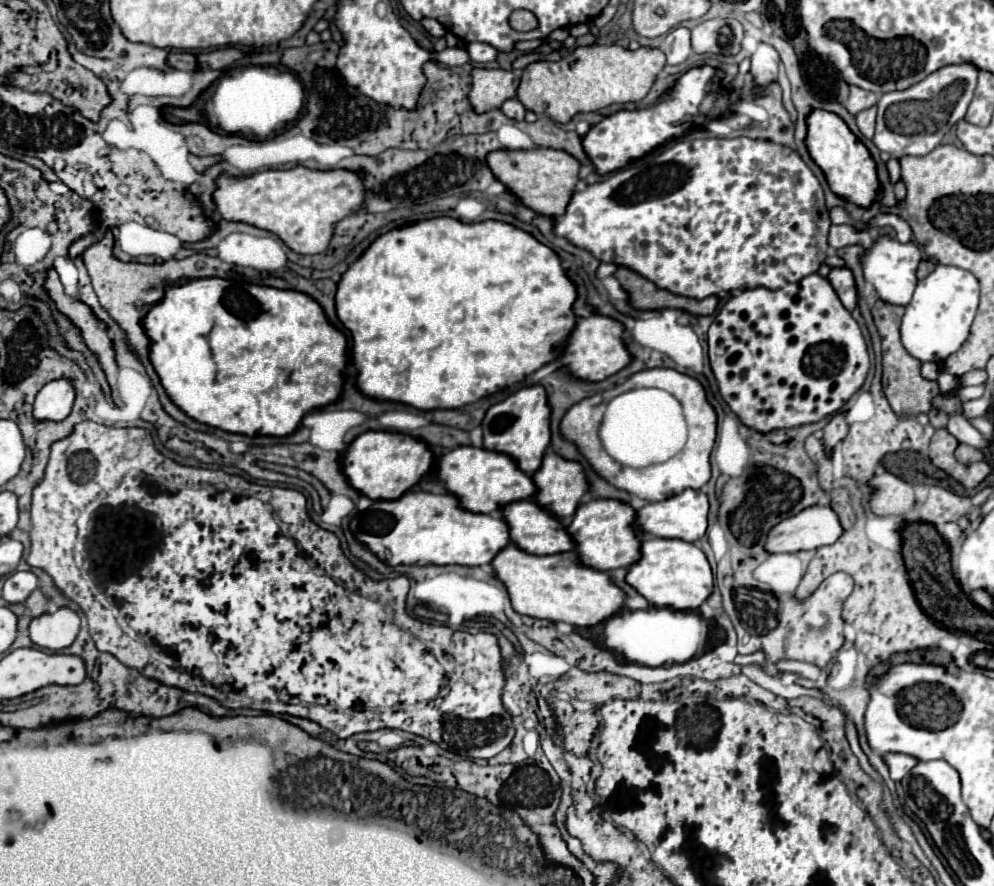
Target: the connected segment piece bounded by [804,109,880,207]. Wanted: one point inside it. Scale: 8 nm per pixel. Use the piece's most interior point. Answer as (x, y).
(849, 169)

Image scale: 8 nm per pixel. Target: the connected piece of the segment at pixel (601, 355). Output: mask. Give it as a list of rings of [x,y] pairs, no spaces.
[[[594,313],[586,319],[578,319],[564,345],[562,355],[558,355],[558,361],[562,361],[562,365],[576,379],[604,381],[606,377],[618,373],[622,367],[626,367],[630,363],[630,355],[620,339],[620,333],[622,333],[622,325],[610,317]]]

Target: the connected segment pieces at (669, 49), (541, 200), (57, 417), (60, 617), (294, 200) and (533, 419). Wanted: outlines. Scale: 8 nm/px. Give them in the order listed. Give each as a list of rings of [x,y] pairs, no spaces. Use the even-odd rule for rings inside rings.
[[[676,27],[674,31],[670,31],[664,37],[664,43],[662,43],[660,49],[666,55],[668,65],[684,63],[688,59],[688,55],[692,53],[692,49],[690,49],[690,29]]]
[[[534,147],[526,151],[500,149],[490,153],[490,157],[486,157],[486,165],[490,165],[494,177],[528,209],[548,217],[560,217],[564,213],[572,197],[572,189],[578,183],[578,171],[580,171],[580,163],[566,151],[546,147]]]
[[[56,379],[46,383],[34,401],[36,421],[64,421],[74,403],[74,387],[66,379]]]
[[[68,607],[44,613],[30,623],[30,639],[44,649],[60,651],[74,643],[80,631],[80,617]]]
[[[266,169],[248,177],[232,177],[222,173],[216,179],[212,201],[220,217],[226,221],[240,221],[266,229],[278,235],[294,253],[322,253],[330,243],[334,225],[362,205],[364,185],[362,173],[342,169]]]
[[[542,385],[522,387],[508,399],[492,405],[486,411],[486,415],[488,417],[484,417],[482,421],[484,447],[490,451],[506,453],[526,475],[536,473],[542,465],[542,455],[550,445],[550,407],[546,401],[544,387]]]

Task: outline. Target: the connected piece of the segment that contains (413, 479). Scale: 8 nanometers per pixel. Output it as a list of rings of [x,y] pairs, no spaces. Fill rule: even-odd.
[[[366,431],[348,445],[346,453],[342,453],[342,473],[346,473],[346,481],[350,481],[358,493],[370,497],[372,501],[398,499],[416,485],[420,477],[430,473],[432,459],[434,453],[428,445],[424,441],[416,441],[408,433]]]

